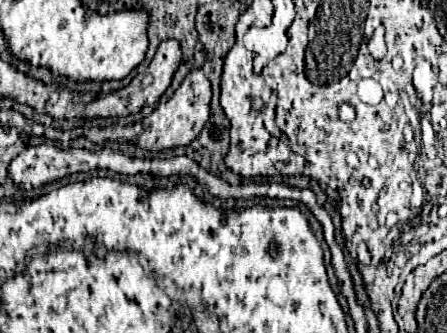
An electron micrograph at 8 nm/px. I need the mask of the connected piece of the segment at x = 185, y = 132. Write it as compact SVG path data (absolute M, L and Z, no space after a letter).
M195 68L185 76L183 84L175 90L175 94L165 104L157 106L139 124L131 124L131 126L111 124L107 128L81 128L83 130L81 134L89 136L97 144L101 144L105 140L135 142L141 148L149 150L149 152L157 152L157 150L165 150L165 148L173 148L173 146L187 146L201 132L201 128L205 126L205 122L211 114L209 102L211 102L211 82L209 82L207 74L203 72L203 68Z

